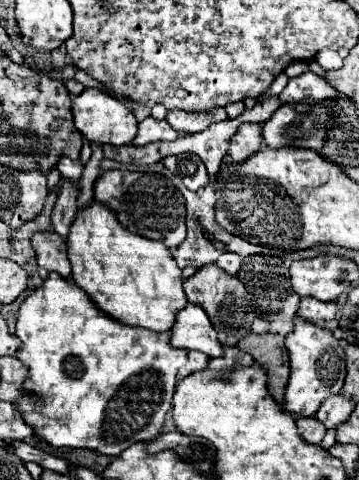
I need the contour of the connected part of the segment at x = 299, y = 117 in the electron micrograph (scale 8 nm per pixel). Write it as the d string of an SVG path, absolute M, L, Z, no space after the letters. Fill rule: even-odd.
M282 104L262 126L268 148L308 148L318 150L326 142L326 126L334 122L326 110L308 104Z

